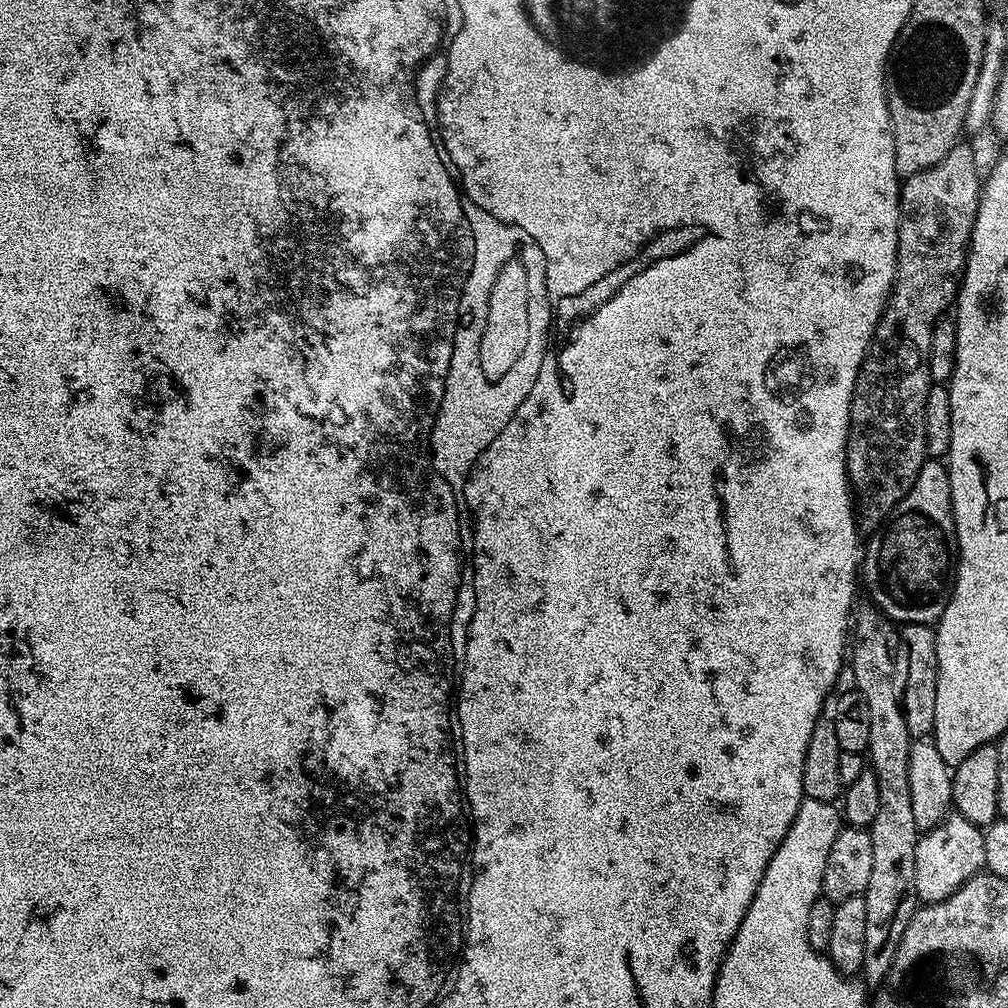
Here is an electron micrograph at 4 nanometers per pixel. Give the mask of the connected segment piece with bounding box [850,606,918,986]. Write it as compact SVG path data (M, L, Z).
M867 607L854 616L850 668L852 664L855 691L860 692L862 698L866 698L866 706L870 706L870 742L866 756L878 782L878 812L870 827L874 842L874 867L863 895L866 902L866 954L862 976L869 985L879 986L887 978L890 966L894 966L902 934L906 934L906 926L918 907L914 886L914 850L918 829L914 822L914 809L910 807L908 778L908 745L914 737L906 730L906 718L900 710L898 684L892 681L896 672L892 644L894 648L898 632L893 621L879 608Z

